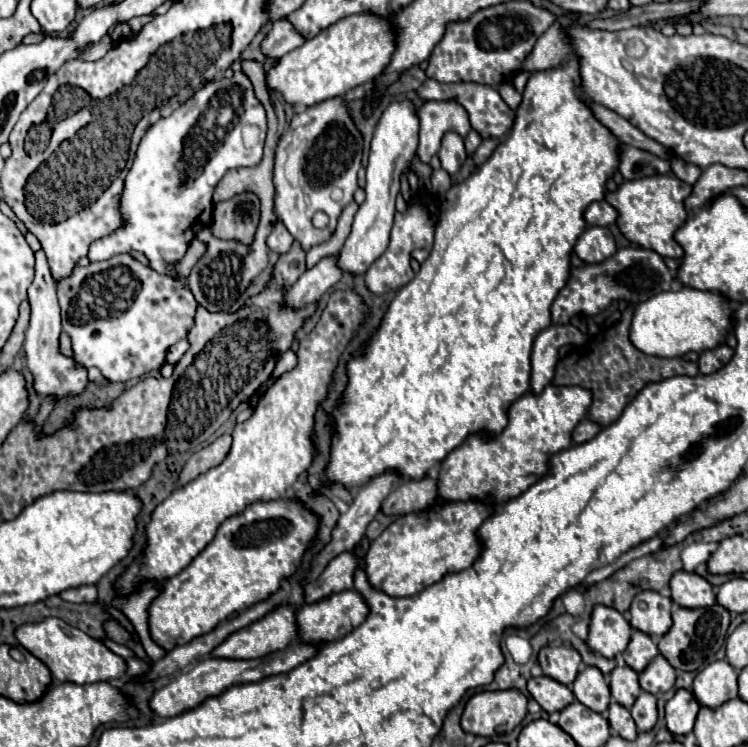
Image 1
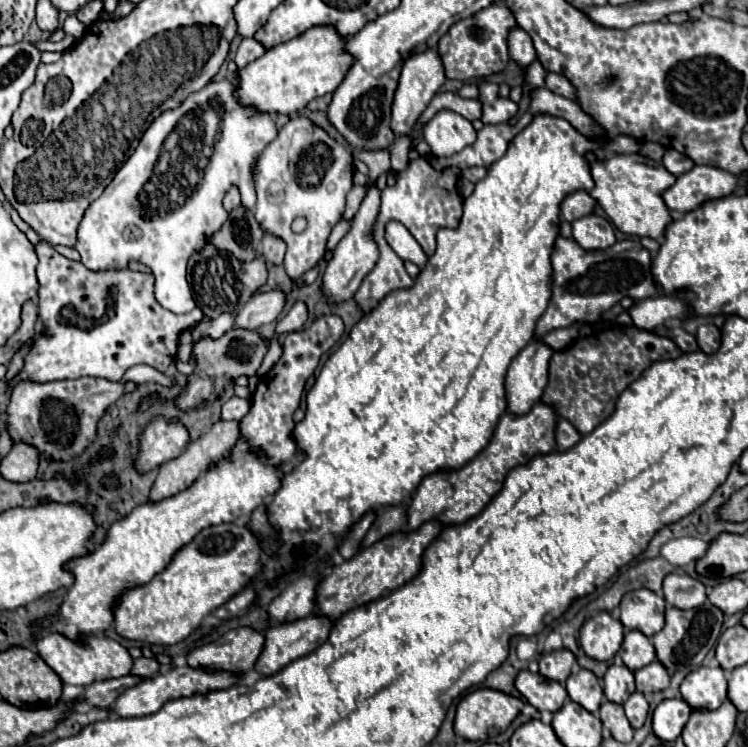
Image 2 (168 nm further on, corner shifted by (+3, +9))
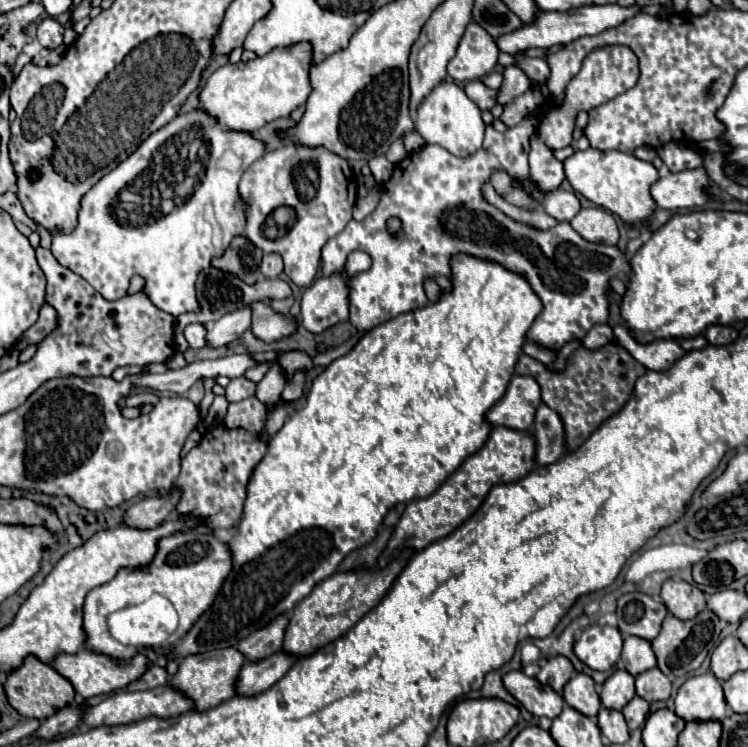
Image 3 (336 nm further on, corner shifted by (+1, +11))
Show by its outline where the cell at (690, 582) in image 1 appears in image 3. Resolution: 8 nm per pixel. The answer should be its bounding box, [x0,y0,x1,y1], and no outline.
[661,579,705,619]

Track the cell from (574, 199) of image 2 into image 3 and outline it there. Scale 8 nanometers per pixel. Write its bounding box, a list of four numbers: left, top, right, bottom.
[543,191,581,221]

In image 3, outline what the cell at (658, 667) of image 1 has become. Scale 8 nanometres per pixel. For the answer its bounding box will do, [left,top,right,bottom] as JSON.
[635,667,671,701]

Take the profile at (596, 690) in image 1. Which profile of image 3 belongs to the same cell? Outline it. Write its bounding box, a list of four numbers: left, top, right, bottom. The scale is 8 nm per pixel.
[563,673,601,719]

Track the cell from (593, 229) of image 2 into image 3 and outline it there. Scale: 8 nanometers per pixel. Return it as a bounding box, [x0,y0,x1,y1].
[571,207,619,245]

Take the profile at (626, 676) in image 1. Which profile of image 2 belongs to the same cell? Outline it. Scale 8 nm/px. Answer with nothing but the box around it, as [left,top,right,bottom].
[603,665,635,705]

